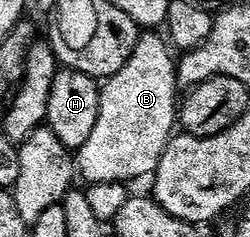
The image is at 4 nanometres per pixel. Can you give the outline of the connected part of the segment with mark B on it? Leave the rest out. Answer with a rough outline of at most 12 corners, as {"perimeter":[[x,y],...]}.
{"perimeter":[[142,31],[101,88],[80,179],[152,177],[179,124],[177,60]]}

